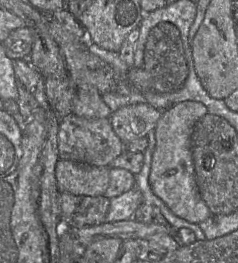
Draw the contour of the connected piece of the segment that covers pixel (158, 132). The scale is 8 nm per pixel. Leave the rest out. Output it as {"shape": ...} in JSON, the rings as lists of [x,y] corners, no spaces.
{"shape":[[[184,101],[162,111],[155,127],[156,146],[152,155],[149,184],[154,194],[179,218],[199,224],[207,220],[211,211],[199,194],[190,137],[195,123],[208,113],[207,107],[197,101]]]}

